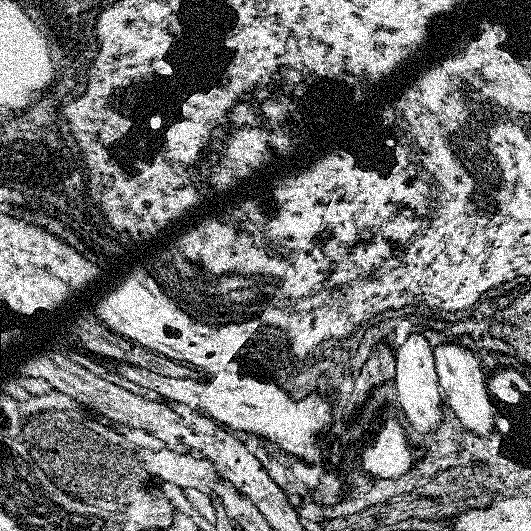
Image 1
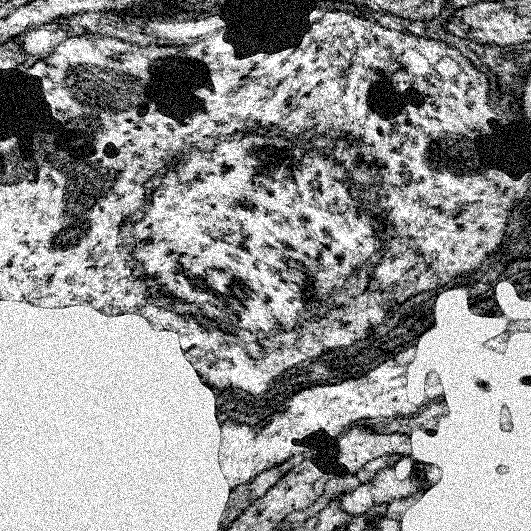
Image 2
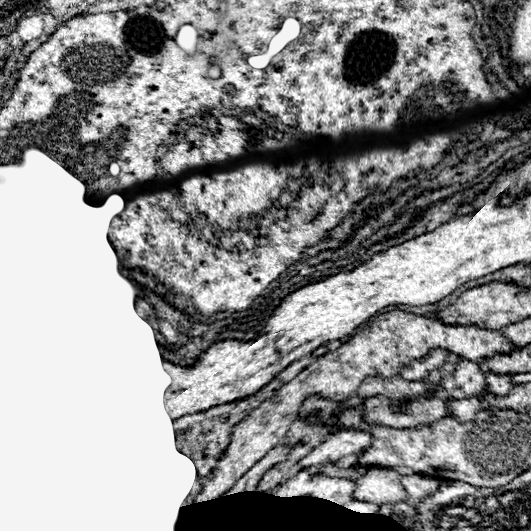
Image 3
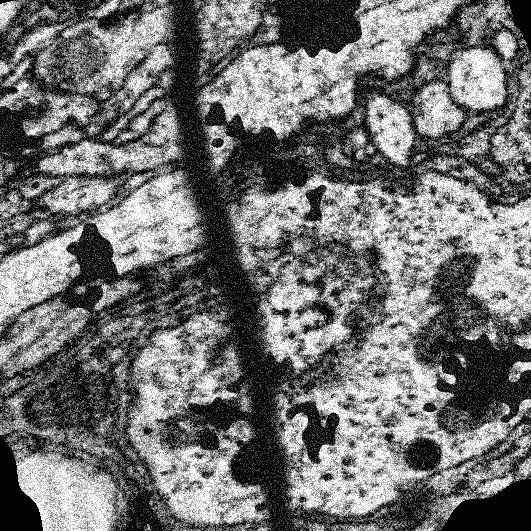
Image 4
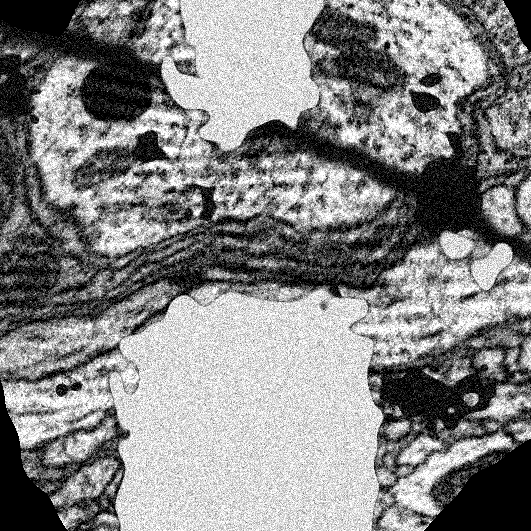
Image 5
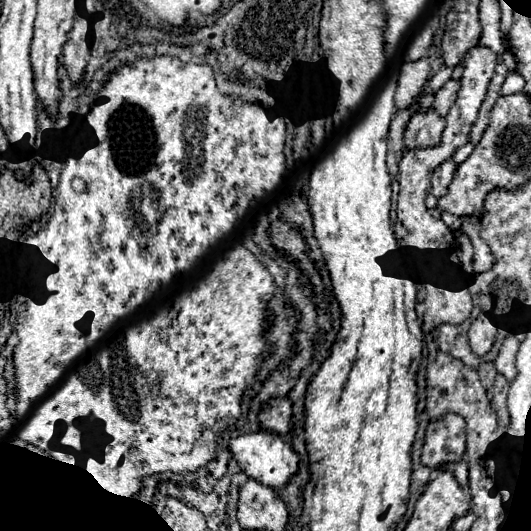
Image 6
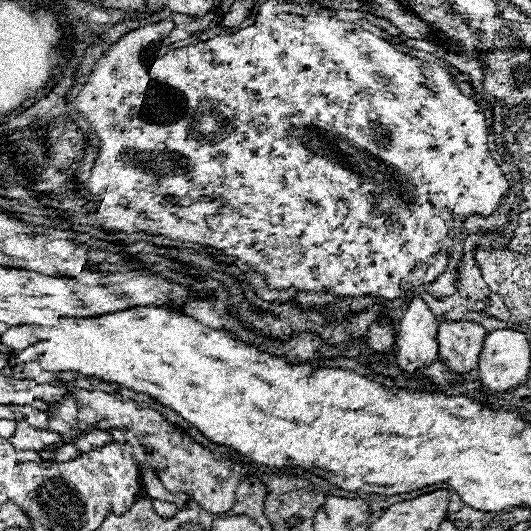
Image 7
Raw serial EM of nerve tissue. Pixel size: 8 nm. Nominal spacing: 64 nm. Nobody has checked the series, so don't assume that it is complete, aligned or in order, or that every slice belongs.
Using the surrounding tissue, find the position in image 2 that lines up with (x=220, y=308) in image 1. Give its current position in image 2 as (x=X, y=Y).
(x=345, y=376)

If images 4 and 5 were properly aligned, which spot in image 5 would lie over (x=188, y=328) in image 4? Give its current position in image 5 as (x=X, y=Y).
(x=146, y=243)

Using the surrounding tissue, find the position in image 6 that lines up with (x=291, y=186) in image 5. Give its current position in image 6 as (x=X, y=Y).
(x=230, y=265)

